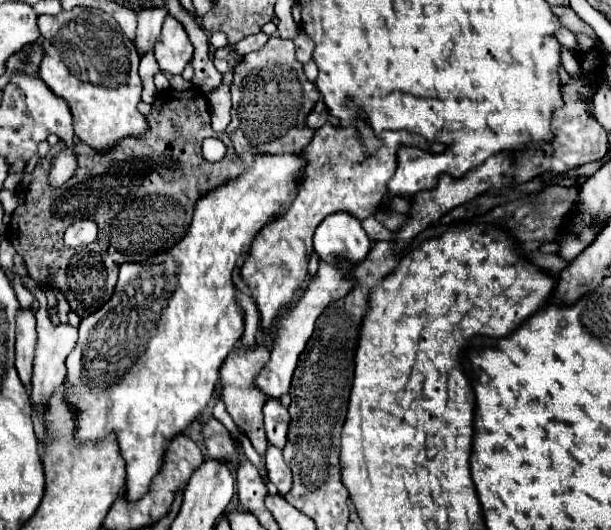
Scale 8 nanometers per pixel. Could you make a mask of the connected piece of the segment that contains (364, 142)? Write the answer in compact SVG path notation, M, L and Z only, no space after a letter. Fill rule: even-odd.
M360 113L348 127L334 127L326 123L316 131L314 139L302 153L306 159L306 179L302 181L298 197L286 215L272 221L258 233L258 237L252 241L250 257L242 267L242 279L250 285L262 325L266 329L280 315L280 309L290 305L298 287L308 281L306 263L308 255L312 253L312 237L318 223L336 211L352 213L362 221L372 217L378 209L378 203L382 203L382 199L388 195L388 181L396 171L396 155L402 145L426 145L426 141L422 141L418 135L398 131L374 135L364 113Z

